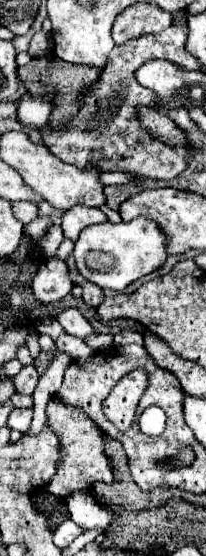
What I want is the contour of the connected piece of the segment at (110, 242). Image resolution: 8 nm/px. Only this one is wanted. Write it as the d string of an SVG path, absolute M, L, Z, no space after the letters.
M134 218L130 222L102 222L82 230L80 238L74 244L74 258L80 274L100 288L110 288L122 292L134 280L158 270L164 266L168 252L166 232L148 218Z

